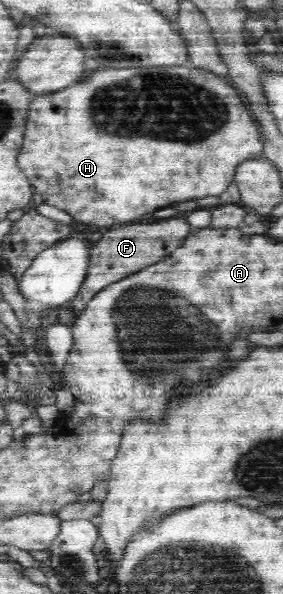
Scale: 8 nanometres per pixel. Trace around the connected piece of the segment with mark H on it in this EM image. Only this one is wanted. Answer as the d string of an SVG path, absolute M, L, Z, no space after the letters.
M190 62L179 66L106 67L87 72L84 78L57 92L34 96L29 101L22 147L16 154L18 166L29 178L34 192L42 196L44 203L66 211L73 217L73 220L91 223L98 227L111 227L120 223L138 221L140 216L150 214L156 208L162 208L166 204L168 204L166 208L171 208L172 202L176 202L176 200L220 195L230 186L238 162L242 162L244 158L259 156L263 150L261 130L256 119L250 113L249 106L242 103L238 90L226 77L220 77L212 70L194 67Z

